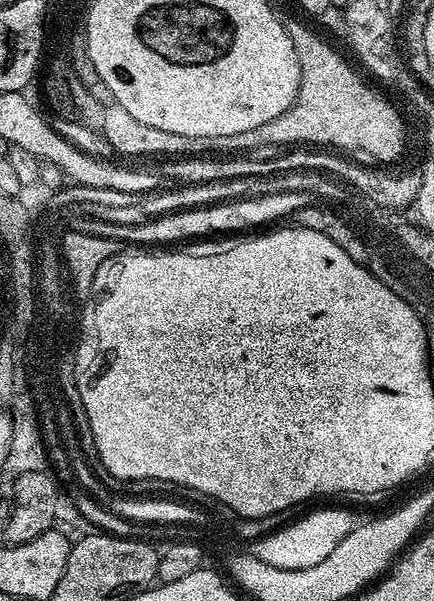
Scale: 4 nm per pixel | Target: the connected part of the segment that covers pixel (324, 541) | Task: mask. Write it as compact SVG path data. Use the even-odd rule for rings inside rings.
M322 508L302 518L297 517L294 521L259 538L251 545L250 553L254 558L274 568L285 570L312 568L313 565L320 564L349 532L362 528L370 520L369 513L360 514L346 508Z

